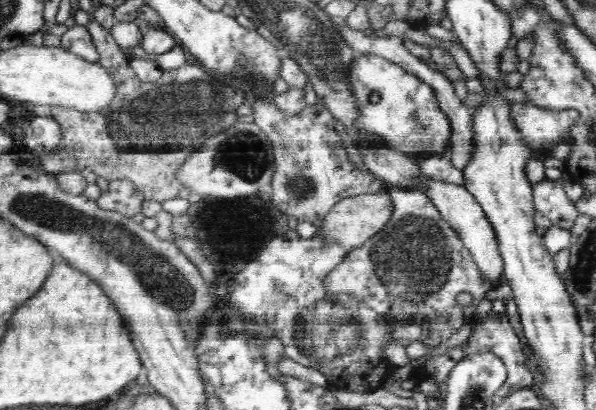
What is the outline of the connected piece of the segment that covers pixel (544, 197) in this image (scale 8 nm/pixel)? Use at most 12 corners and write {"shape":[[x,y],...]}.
{"shape":[[560,184],[532,186],[535,210],[570,231],[578,209]]}

